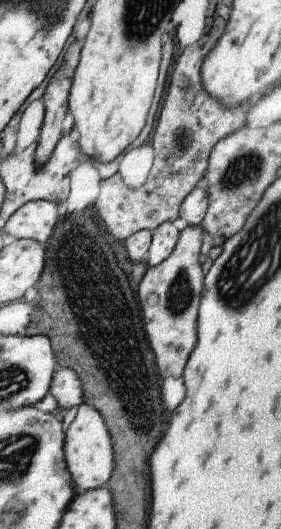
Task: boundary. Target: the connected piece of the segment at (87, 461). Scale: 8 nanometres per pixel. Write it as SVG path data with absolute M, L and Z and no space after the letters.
M87 403L78 407L76 417L64 433L64 457L66 471L70 473L77 491L90 490L106 486L110 473L114 469L114 451L109 431L100 413Z

